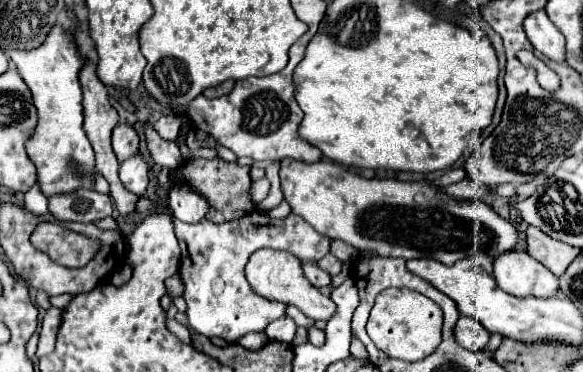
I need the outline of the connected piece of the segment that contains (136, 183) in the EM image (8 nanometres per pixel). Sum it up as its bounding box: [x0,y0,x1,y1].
[119,154,149,196]

